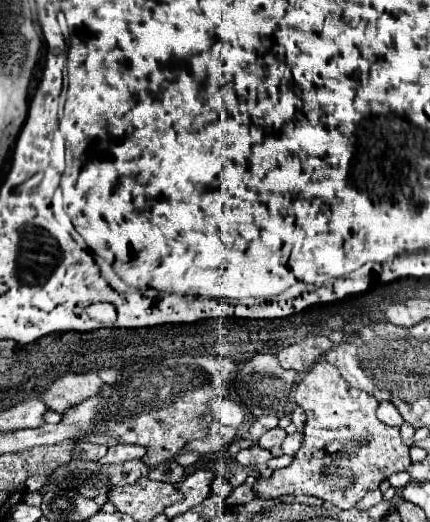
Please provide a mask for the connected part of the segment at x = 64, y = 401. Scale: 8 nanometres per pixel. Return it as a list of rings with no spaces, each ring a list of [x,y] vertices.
[[[90,371],[90,373],[66,373],[60,379],[56,379],[44,393],[42,393],[42,401],[58,411],[64,413],[68,407],[74,407],[78,403],[82,403],[84,399],[96,395],[102,387],[102,379],[98,377],[98,373]]]

